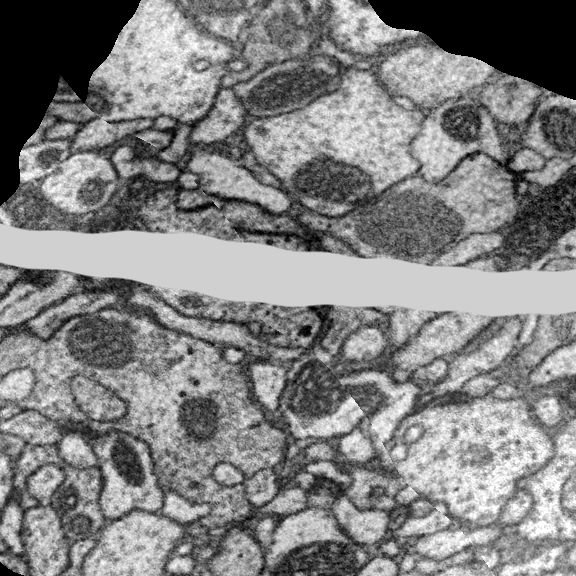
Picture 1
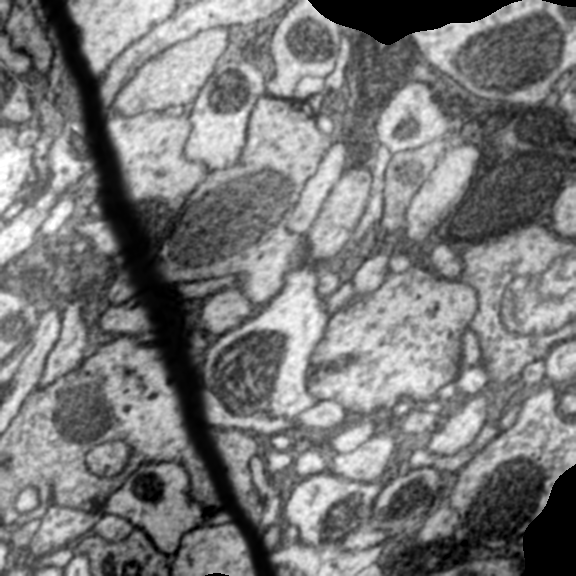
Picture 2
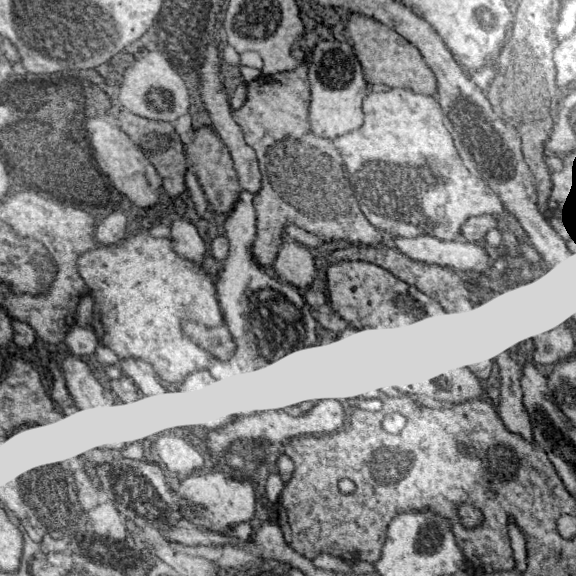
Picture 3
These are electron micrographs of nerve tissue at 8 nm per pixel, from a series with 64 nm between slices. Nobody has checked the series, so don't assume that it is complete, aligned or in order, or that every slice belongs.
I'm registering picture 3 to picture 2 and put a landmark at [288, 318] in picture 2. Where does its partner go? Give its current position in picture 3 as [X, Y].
[246, 280]

